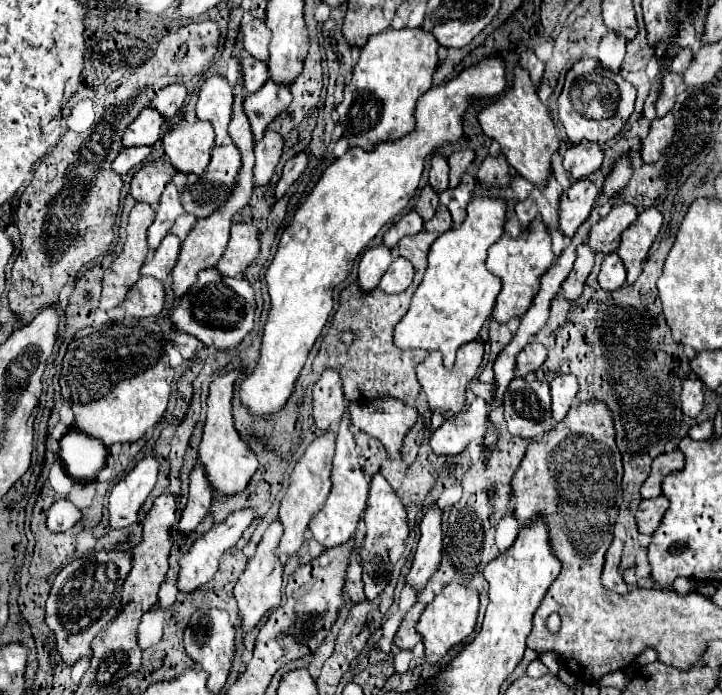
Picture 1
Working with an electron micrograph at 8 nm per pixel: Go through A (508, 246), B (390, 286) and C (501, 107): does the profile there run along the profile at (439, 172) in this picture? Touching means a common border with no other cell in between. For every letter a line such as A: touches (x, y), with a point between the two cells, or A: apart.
A: apart
B: apart
C: apart

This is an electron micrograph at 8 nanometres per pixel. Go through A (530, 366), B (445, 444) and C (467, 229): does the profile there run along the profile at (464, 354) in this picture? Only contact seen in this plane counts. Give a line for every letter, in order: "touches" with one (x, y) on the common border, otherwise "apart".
A: apart
B: touches (454, 415)
C: touches (455, 357)

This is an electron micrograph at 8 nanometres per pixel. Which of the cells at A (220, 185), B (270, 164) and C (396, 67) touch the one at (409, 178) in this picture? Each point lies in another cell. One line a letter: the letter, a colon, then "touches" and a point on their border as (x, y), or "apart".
A: apart
B: apart
C: touches (402, 136)

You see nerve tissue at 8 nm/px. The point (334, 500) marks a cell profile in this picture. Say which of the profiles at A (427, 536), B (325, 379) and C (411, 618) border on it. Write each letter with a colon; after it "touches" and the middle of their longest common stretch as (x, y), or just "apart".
A: apart
B: touches (340, 418)
C: apart

